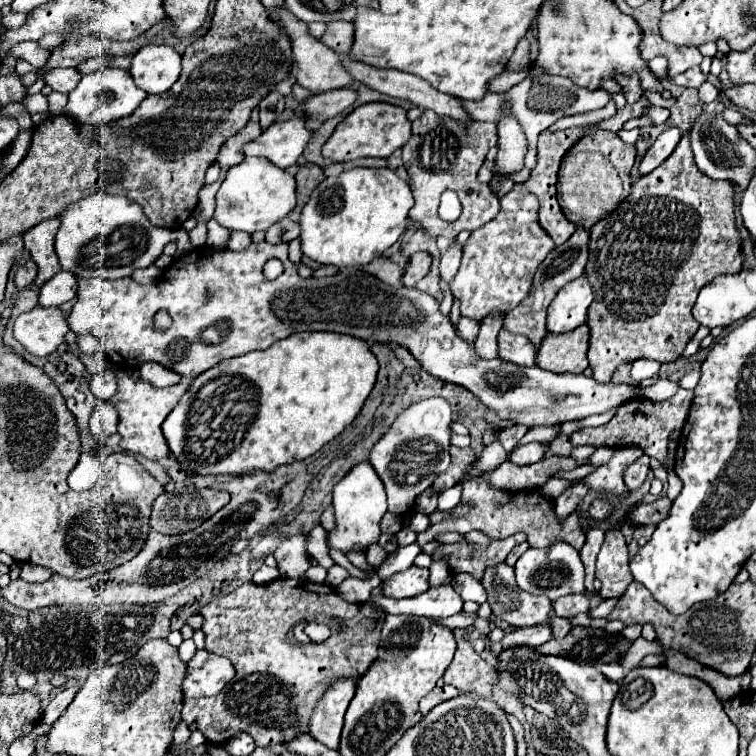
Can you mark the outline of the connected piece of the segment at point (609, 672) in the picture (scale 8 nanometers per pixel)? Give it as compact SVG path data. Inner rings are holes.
M617 662L613 663L597 663L596 668L612 681L619 681L625 677L626 672L624 668Z

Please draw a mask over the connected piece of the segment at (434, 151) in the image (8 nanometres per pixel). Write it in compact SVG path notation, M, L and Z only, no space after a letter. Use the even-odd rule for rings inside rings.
M425 111L419 119L413 121L413 137L403 145L403 165L409 171L413 183L415 205L409 211L409 217L417 221L429 235L439 237L445 235L453 241L461 231L475 231L485 225L499 211L499 199L491 193L487 185L477 181L477 171L481 169L487 151L497 143L497 127L495 123L471 121L467 125L451 119L435 115L433 111ZM445 189L453 189L459 195L463 205L463 213L455 221L443 221L437 213L439 197Z

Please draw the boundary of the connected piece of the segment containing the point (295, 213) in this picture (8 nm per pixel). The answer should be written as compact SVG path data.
M305 163L305 165L299 169L299 173L295 175L295 179L297 179L297 207L291 211L289 219L295 221L295 223L299 223L299 215L301 215L301 211L303 211L307 199L309 199L311 193L317 189L317 185L325 179L325 173L323 173L323 169L321 169L319 165L315 165L315 163Z

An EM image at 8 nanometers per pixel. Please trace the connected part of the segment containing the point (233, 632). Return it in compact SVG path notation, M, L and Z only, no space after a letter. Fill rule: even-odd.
M275 579L267 585L245 583L237 587L233 593L207 603L201 609L201 615L205 617L205 623L201 627L205 631L205 649L209 653L227 657L235 667L235 677L215 697L185 699L181 719L187 725L195 721L209 743L223 745L235 733L245 731L255 739L259 747L285 745L291 739L309 733L309 721L311 721L313 709L317 707L325 691L339 677L357 679L369 669L371 661L377 655L379 633L381 633L381 625L385 619L385 613L373 601L347 603L333 591L333 587L325 583L307 583L307 581L297 581L297 579L293 579L293 583L289 583L289 579ZM302 620L329 624L333 634L321 644L309 643L295 649L294 646L287 645L283 641L283 635L289 631L291 625L296 625ZM343 623L347 623L349 629L343 635L339 635L335 630L340 630Z

